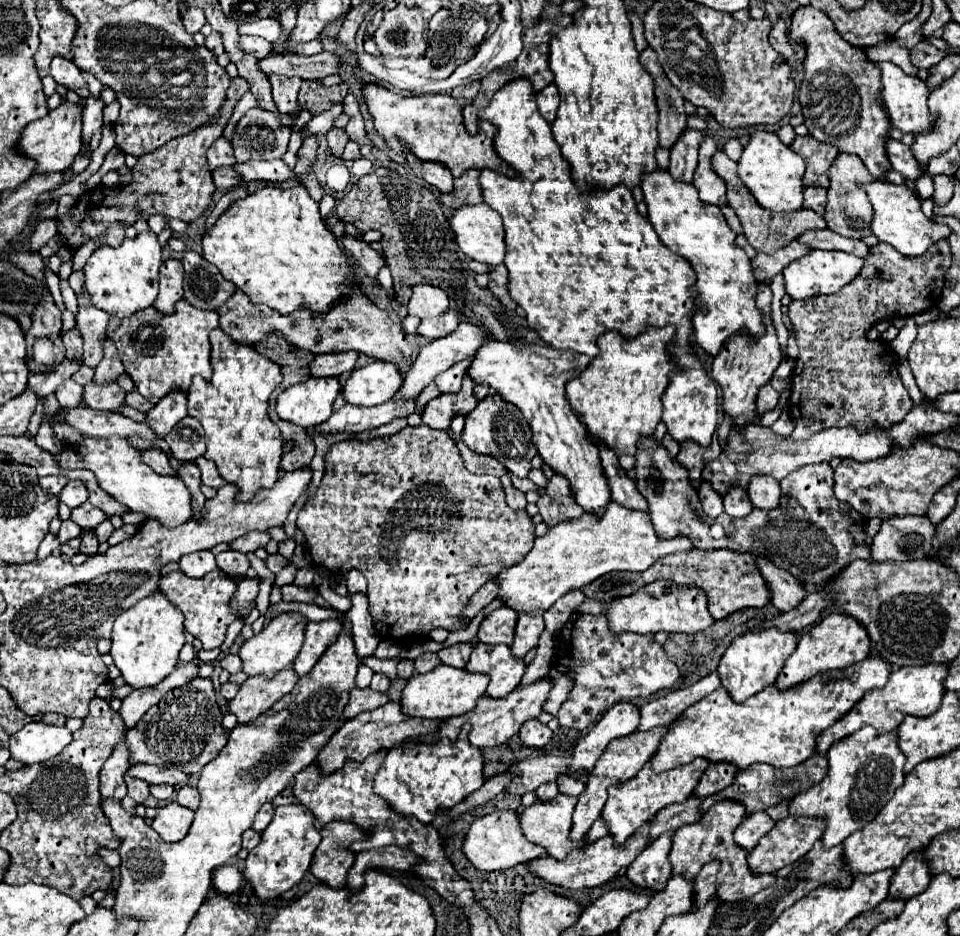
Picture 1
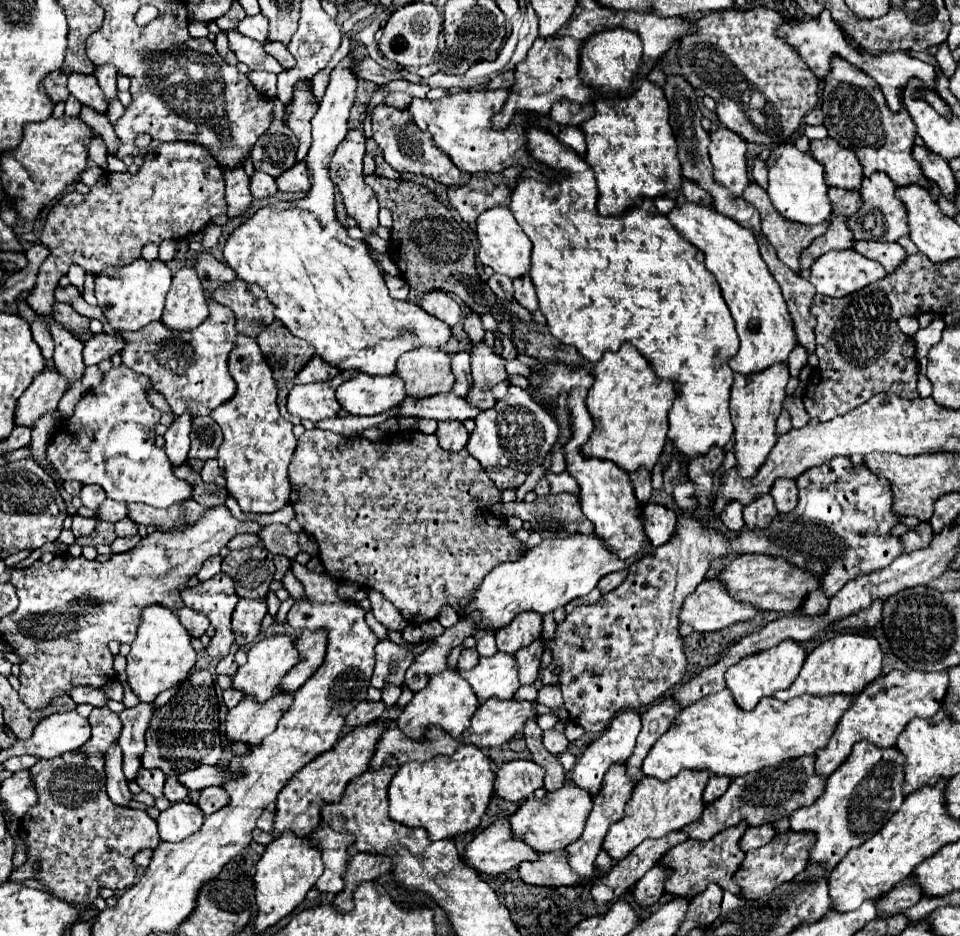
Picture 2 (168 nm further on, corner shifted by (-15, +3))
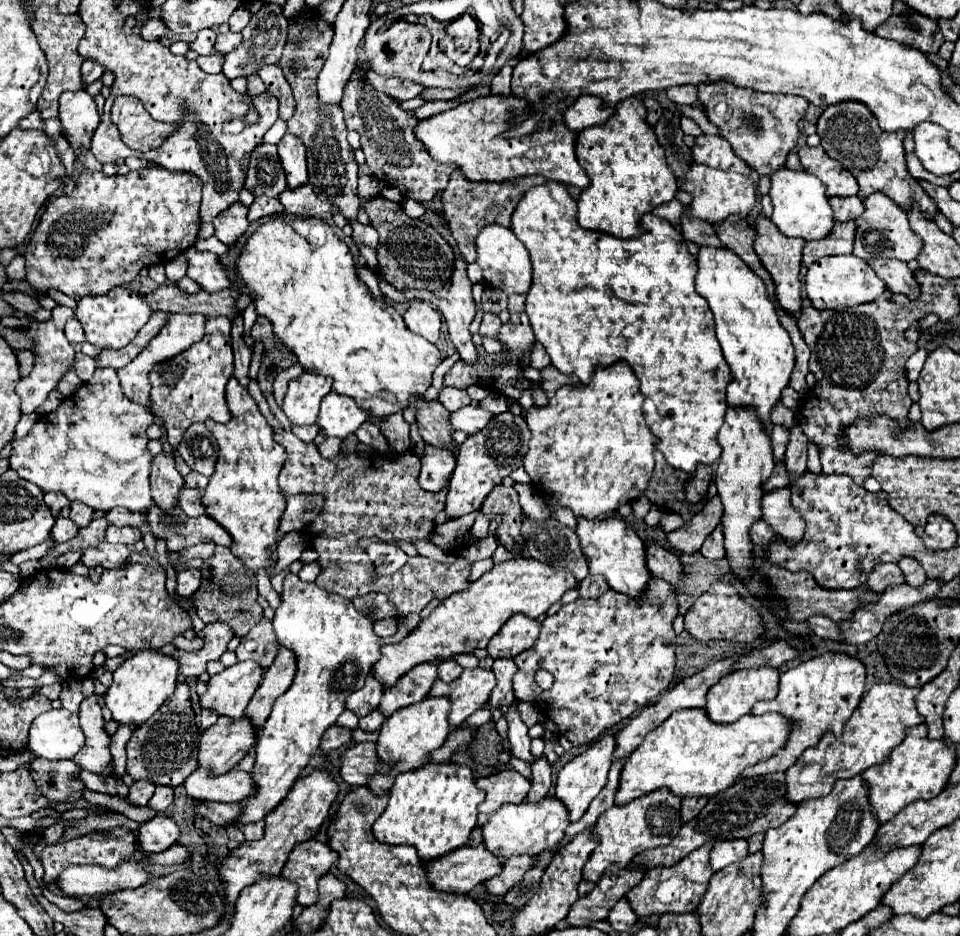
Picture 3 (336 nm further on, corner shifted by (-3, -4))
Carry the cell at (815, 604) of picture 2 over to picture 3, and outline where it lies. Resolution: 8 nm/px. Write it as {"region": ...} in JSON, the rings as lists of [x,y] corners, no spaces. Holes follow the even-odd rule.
{"region":[[[812,615],[812,619],[808,619],[806,623],[808,623],[808,627],[810,627],[818,637],[840,641],[838,625],[836,625],[832,619],[828,619],[828,617],[824,617],[824,615],[816,615],[816,617]]]}

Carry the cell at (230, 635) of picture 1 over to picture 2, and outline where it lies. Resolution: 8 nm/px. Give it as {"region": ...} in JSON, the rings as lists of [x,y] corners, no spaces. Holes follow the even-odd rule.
{"region":[[[233,643],[231,646],[231,653],[224,658],[224,660],[220,660],[218,664],[216,664],[216,674],[228,674],[228,676],[234,676],[236,674],[236,670],[238,670],[238,664],[236,664],[236,660],[234,660],[234,653],[240,649],[238,644]]]}

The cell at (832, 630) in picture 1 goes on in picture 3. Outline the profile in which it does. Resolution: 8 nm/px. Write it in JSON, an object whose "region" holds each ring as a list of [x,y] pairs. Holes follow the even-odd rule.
{"region":[[[822,653],[818,657],[812,657],[780,675],[780,691],[776,699],[772,701],[760,701],[752,707],[752,715],[762,715],[768,711],[778,711],[794,721],[788,745],[784,751],[778,751],[774,757],[770,757],[764,763],[758,763],[744,771],[742,777],[756,777],[766,775],[772,771],[786,771],[796,759],[804,753],[804,749],[814,747],[822,733],[832,731],[840,735],[844,731],[844,725],[852,717],[854,709],[858,707],[862,695],[864,695],[864,683],[866,683],[866,667],[862,661],[846,655],[846,653]]]}

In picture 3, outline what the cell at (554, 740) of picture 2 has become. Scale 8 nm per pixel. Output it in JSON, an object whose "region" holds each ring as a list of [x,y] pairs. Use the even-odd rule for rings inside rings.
{"region":[[[540,755],[532,765],[532,789],[526,801],[540,801],[548,795],[552,785],[552,765],[548,763],[546,755]]]}

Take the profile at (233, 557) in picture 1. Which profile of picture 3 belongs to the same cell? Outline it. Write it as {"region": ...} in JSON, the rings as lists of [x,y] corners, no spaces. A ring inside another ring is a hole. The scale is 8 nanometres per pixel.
{"region":[[[216,547],[214,555],[200,565],[202,571],[202,585],[194,593],[196,599],[196,613],[204,623],[224,621],[232,627],[234,635],[244,637],[260,619],[262,619],[262,607],[258,605],[258,587],[256,587],[256,575],[232,555],[226,547]]]}

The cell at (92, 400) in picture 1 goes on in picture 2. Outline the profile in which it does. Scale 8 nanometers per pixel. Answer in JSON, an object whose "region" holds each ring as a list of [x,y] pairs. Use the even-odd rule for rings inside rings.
{"region":[[[120,364],[118,368],[112,368],[108,374],[104,374],[104,380],[96,388],[88,390],[82,396],[72,416],[64,418],[58,424],[56,432],[50,436],[46,444],[46,456],[62,480],[78,480],[80,484],[98,484],[104,488],[106,496],[116,502],[126,502],[126,504],[140,502],[152,508],[168,508],[174,502],[192,498],[188,484],[184,484],[174,476],[172,466],[168,464],[168,456],[164,456],[164,450],[154,444],[156,438],[154,428],[162,412],[148,402],[148,388],[150,380],[146,376],[136,374],[124,364]]]}

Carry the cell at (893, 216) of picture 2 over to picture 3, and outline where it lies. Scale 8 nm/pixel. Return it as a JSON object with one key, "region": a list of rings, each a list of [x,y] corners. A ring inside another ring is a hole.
{"region":[[[868,195],[864,199],[864,215],[854,219],[856,223],[856,239],[854,239],[854,255],[860,259],[874,257],[892,257],[900,261],[916,259],[920,253],[920,237],[910,229],[908,217],[892,199],[884,199],[884,195]]]}

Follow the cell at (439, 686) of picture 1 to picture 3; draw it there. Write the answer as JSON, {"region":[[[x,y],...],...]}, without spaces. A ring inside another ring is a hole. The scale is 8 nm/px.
{"region":[[[424,697],[420,703],[414,703],[414,705],[394,711],[382,723],[376,751],[378,751],[378,757],[386,763],[392,763],[394,769],[390,771],[390,775],[376,775],[374,779],[368,781],[368,787],[372,789],[372,793],[382,795],[384,791],[390,791],[396,773],[414,771],[414,769],[422,767],[428,761],[430,751],[442,747],[442,743],[446,741],[446,737],[450,733],[450,723],[448,723],[450,703],[452,701],[448,697]]]}

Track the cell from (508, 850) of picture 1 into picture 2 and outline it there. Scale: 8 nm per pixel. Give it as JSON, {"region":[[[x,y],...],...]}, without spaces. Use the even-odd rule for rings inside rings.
{"region":[[[500,818],[466,846],[462,860],[478,874],[494,876],[516,868],[524,860],[534,860],[536,856],[536,850],[512,840],[512,834],[508,832],[508,820]]]}

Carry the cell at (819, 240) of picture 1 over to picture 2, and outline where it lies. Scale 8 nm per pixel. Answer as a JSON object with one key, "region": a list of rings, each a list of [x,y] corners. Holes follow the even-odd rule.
{"region":[[[858,240],[854,244],[854,250],[870,260],[880,262],[886,268],[886,272],[894,272],[904,262],[904,258],[908,258],[906,250],[896,242],[884,244],[884,242],[860,242]]]}

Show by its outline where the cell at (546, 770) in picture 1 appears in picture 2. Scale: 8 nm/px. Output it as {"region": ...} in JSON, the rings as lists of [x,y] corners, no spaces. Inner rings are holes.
{"region":[[[512,760],[512,762],[506,762],[498,768],[494,790],[496,790],[496,796],[506,800],[506,802],[522,802],[528,796],[532,796],[532,792],[536,788],[544,786],[542,780],[544,780],[544,768],[542,766],[534,764],[532,760]]]}

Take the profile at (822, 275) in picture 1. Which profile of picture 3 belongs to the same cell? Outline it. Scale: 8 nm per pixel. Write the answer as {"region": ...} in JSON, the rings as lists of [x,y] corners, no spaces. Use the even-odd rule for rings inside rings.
{"region":[[[830,255],[830,257],[820,257],[816,263],[808,267],[808,273],[804,277],[804,287],[810,303],[816,309],[840,309],[878,299],[884,293],[886,283],[876,277],[876,273],[868,267],[864,259],[858,259],[856,255],[834,255],[834,257]]]}

